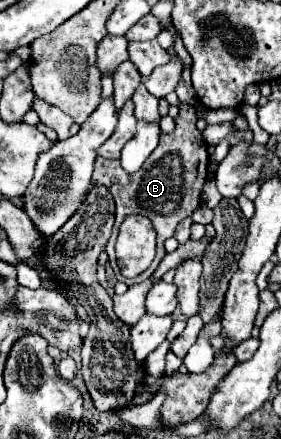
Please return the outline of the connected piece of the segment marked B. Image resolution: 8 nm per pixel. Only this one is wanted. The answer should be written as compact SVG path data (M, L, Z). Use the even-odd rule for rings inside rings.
M180 104L180 116L176 118L176 128L168 134L160 132L160 142L158 142L156 150L150 154L148 162L136 174L124 174L119 159L96 158L96 170L94 170L92 182L106 184L116 202L116 222L114 222L111 236L106 245L106 253L112 268L114 268L116 278L128 286L144 282L152 276L152 272L156 270L156 266L160 264L160 260L166 254L164 242L174 236L176 226L186 216L192 216L192 212L202 202L202 188L204 188L204 182L208 176L208 150L206 150L200 130L196 128L196 120L198 120L198 116L192 110L192 106ZM132 214L146 216L152 222L154 230L158 234L158 254L146 272L142 272L136 278L126 278L126 276L122 276L122 272L118 270L116 264L115 243L120 225L126 220L126 216L132 216Z

